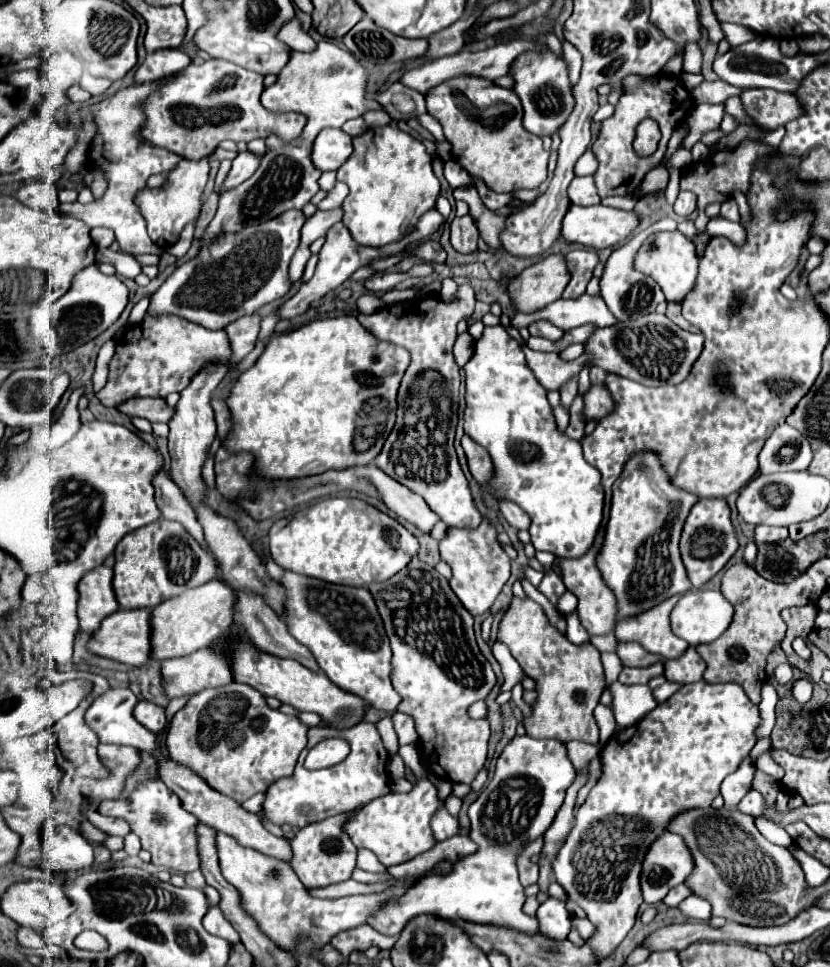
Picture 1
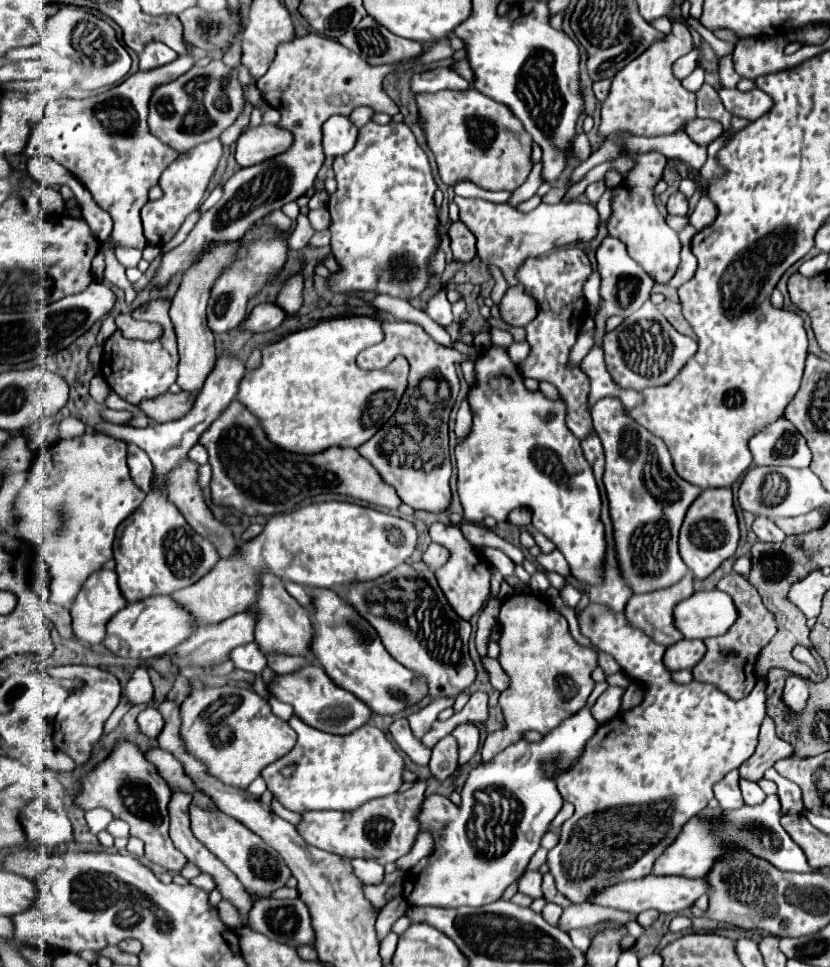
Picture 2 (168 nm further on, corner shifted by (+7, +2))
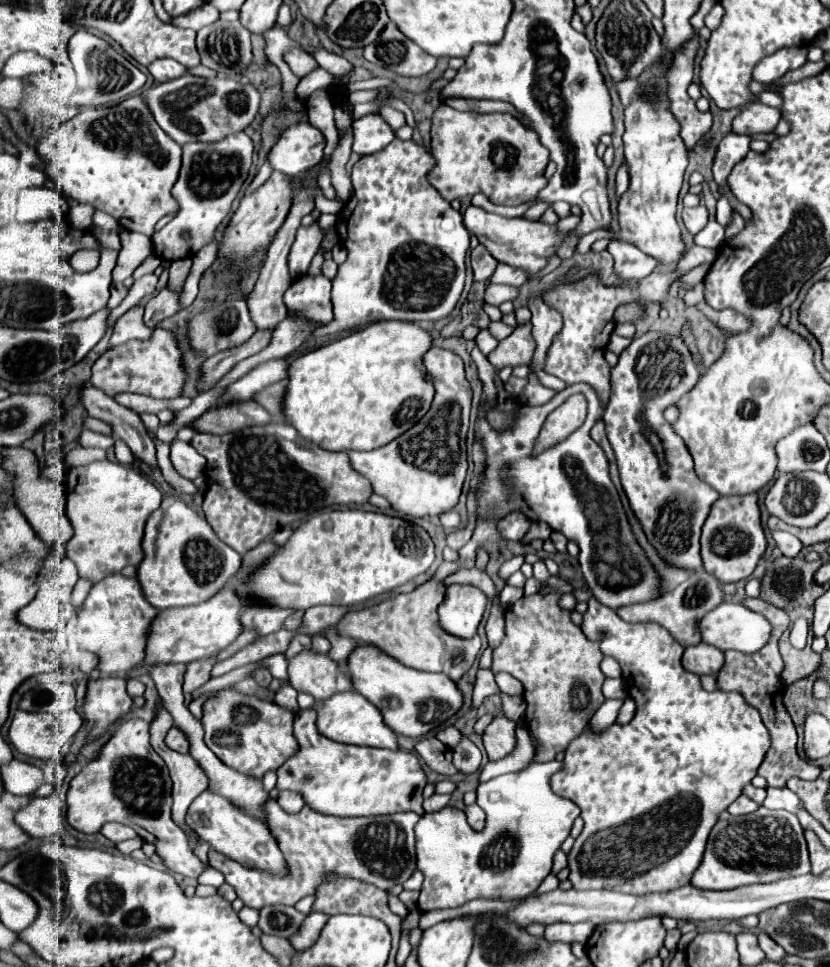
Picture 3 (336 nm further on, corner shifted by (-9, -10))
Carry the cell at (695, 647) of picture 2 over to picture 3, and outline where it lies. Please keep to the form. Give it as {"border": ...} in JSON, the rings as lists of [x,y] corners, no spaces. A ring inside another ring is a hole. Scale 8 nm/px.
{"border":[[[700,642],[696,646],[684,648],[682,666],[688,672],[694,672],[698,676],[702,676],[702,674],[718,674],[722,664],[724,664],[724,652],[710,646],[710,644]]]}

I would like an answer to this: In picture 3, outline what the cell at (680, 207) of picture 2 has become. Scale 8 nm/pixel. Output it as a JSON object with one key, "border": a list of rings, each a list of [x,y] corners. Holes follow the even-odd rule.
{"border":[[[702,204],[696,208],[684,208],[682,210],[682,222],[690,234],[698,234],[708,222],[708,210]]]}

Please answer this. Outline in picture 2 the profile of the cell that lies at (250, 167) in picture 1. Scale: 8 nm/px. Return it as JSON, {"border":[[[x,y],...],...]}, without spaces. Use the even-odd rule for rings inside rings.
{"border":[[[256,126],[240,134],[236,140],[234,158],[240,168],[248,168],[270,156],[276,156],[276,152],[284,152],[290,144],[290,132],[276,126]]]}

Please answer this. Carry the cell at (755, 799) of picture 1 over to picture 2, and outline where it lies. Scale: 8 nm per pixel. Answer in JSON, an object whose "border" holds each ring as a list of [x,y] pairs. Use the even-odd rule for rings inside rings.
{"border":[[[740,780],[740,790],[742,790],[742,798],[744,798],[746,806],[756,806],[756,804],[762,804],[766,800],[764,790],[756,782]]]}

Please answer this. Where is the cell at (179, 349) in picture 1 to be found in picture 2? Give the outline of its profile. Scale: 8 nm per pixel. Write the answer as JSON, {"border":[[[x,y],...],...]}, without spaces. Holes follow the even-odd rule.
{"border":[[[156,298],[150,300],[134,310],[136,320],[156,322],[162,326],[164,334],[156,340],[132,340],[126,338],[120,330],[116,330],[104,344],[104,358],[102,358],[102,376],[108,382],[108,386],[126,402],[138,404],[144,398],[154,398],[158,394],[164,394],[174,382],[178,374],[178,344],[176,344],[176,332],[168,316],[170,300],[168,298]]]}

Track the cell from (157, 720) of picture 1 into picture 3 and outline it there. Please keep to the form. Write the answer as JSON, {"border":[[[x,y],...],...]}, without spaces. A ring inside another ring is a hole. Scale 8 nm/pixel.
{"border":[[[176,726],[170,728],[170,732],[166,736],[166,744],[168,744],[168,748],[172,748],[176,752],[182,752],[182,754],[188,754],[188,750],[190,750],[190,742],[188,742],[186,734]]]}

